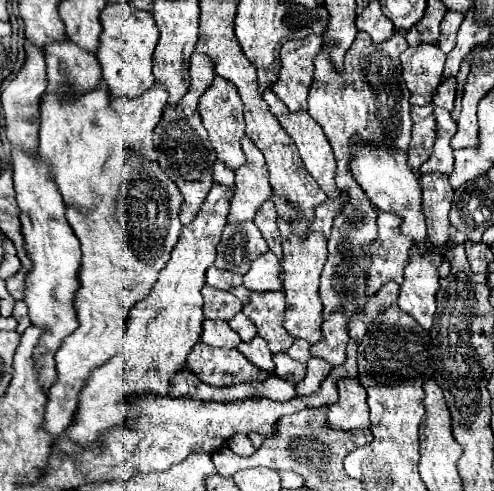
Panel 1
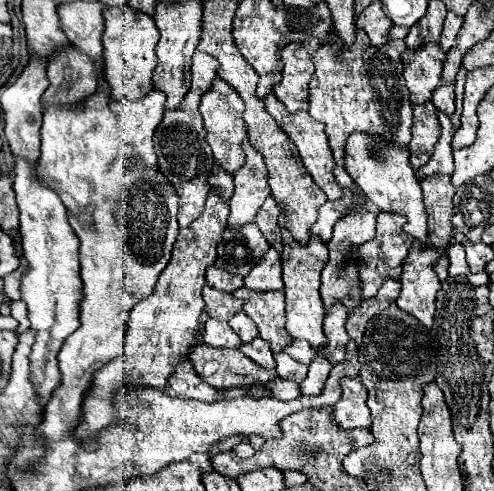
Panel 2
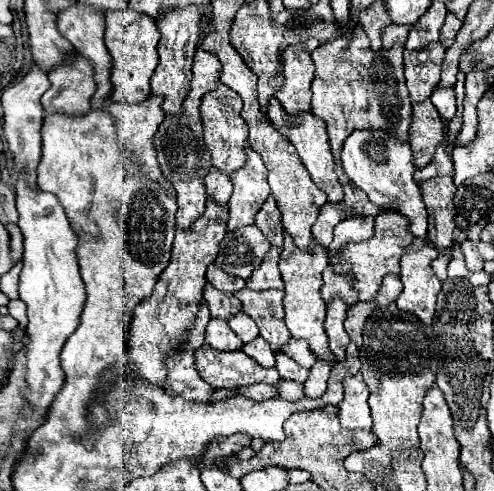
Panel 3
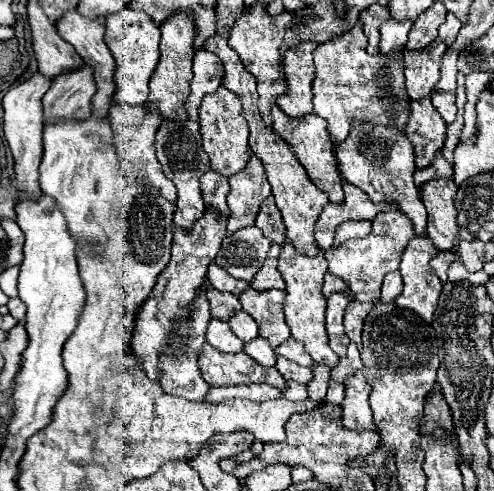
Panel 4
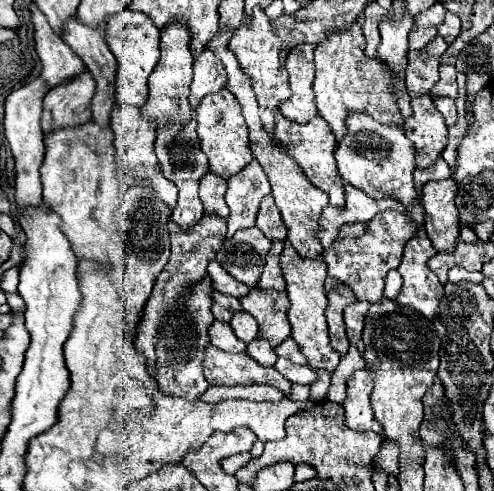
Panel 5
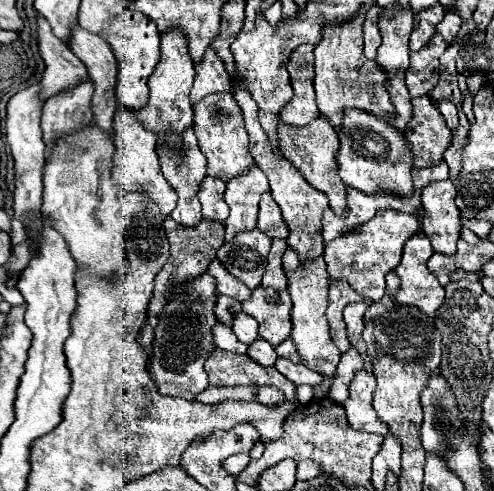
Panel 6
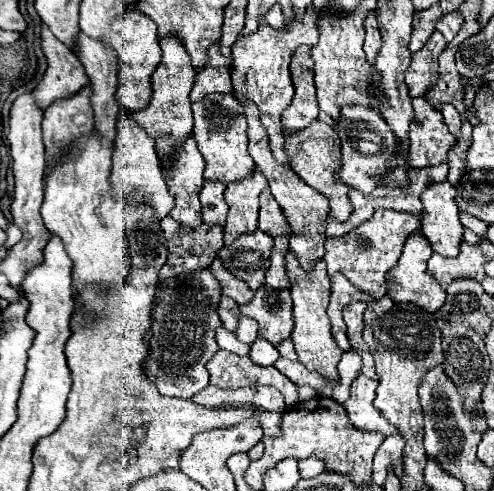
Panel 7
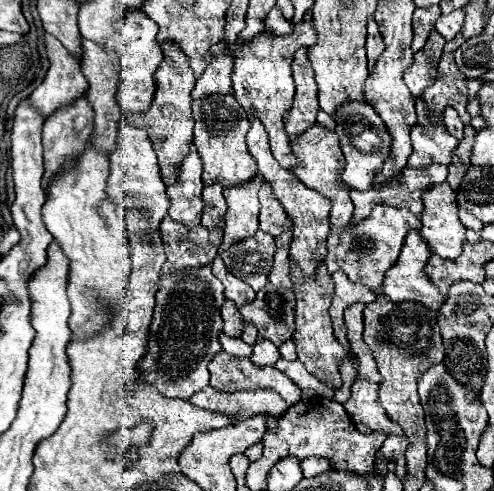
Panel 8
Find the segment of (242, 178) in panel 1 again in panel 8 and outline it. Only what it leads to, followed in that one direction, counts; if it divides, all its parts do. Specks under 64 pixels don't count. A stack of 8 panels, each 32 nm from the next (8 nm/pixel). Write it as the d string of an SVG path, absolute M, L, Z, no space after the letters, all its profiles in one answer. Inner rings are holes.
M256 176L252 184L244 184L244 188L226 188L224 198L228 202L226 210L226 228L222 236L222 244L218 248L218 254L226 252L232 244L256 234L258 230L258 190L260 190L262 178Z

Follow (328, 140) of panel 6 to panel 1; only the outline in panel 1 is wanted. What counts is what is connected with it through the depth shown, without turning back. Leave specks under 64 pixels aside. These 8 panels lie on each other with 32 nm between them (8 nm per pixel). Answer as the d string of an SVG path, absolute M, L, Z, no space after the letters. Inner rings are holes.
M266 90L264 92L264 102L268 104L270 112L276 116L276 120L280 122L280 126L286 130L286 134L294 140L294 144L298 146L298 152L300 152L300 158L306 166L306 170L312 174L312 178L318 182L318 186L326 192L328 198L338 198L342 192L340 188L336 186L334 182L334 170L336 170L336 160L334 160L334 154L332 154L332 148L328 144L328 138L326 134L322 132L320 124L316 120L312 120L312 116L304 110L300 112L288 112L288 108L284 108L284 104L280 104L280 98L272 92L272 90Z

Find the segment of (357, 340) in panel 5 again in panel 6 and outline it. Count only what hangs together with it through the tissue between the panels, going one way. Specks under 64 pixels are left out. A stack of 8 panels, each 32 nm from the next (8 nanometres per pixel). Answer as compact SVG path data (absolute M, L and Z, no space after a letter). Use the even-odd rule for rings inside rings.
M356 302L356 304L348 304L348 308L344 308L344 322L348 326L348 340L354 348L358 348L360 356L364 358L364 370L368 374L372 374L372 358L366 352L366 344L362 340L362 328L364 328L364 312L368 308L368 302Z

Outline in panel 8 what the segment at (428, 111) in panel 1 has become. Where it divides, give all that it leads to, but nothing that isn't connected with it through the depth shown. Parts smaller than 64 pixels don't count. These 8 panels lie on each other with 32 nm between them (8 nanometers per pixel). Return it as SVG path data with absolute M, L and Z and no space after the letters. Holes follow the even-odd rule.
M416 100L418 124L412 128L412 144L414 152L408 160L410 168L426 168L432 164L452 164L452 156L458 148L458 140L446 132L440 120L432 118L426 104Z

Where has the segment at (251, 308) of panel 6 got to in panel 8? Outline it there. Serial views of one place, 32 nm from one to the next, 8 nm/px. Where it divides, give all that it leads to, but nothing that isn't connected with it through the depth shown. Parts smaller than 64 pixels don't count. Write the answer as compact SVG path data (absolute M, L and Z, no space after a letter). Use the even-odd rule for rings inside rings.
M266 286L250 304L240 308L240 314L246 322L258 328L262 338L280 346L294 334L294 308L296 296L292 290Z

